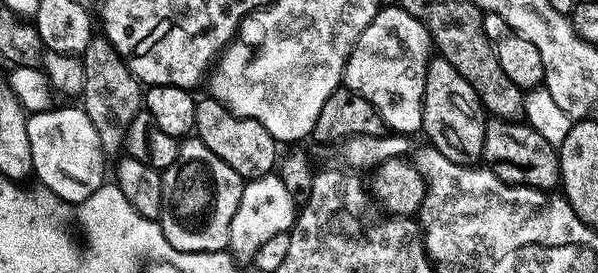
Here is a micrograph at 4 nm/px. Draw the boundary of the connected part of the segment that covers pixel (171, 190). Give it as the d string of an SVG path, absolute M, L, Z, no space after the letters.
M189 136L177 147L175 160L166 170L161 171L163 184L163 208L161 209L161 231L171 244L171 248L179 248L183 252L215 252L224 250L229 245L231 232L231 216L235 216L235 208L239 208L239 196L243 192L245 182L230 168L223 164L207 144L203 144L196 136Z

